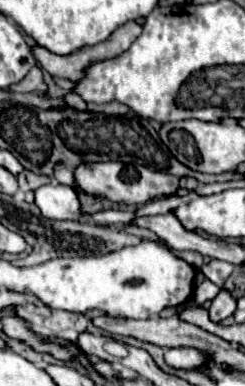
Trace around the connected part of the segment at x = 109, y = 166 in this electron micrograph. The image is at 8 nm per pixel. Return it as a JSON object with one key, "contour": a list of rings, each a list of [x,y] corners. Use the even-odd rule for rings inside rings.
{"contour":[[[83,163],[75,169],[75,181],[87,195],[101,195],[111,199],[113,203],[125,203],[125,205],[141,205],[141,203],[147,203],[147,199],[175,195],[179,189],[179,179],[175,175],[151,171],[147,167],[137,167],[139,177],[131,181],[123,181],[121,179],[123,169],[125,165],[121,163]]]}

